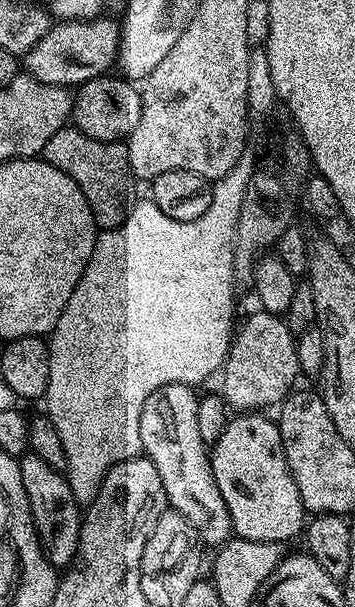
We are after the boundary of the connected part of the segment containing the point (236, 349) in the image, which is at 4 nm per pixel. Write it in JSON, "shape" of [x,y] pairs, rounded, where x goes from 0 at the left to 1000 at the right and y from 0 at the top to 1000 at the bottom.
{"shape":[[[724,511],[715,521],[701,521],[690,527],[690,535],[676,535],[676,540],[665,545],[648,568],[645,583],[634,590],[628,601],[628,614],[634,613],[634,641],[628,641],[628,651],[637,662],[642,662],[648,674],[665,675],[679,682],[701,682],[715,675],[758,675],[758,672],[772,666],[772,669],[789,667],[800,661],[803,654],[814,651],[817,646],[828,644],[831,634],[825,633],[834,626],[842,626],[842,608],[837,605],[837,562],[831,558],[828,549],[814,545],[811,534],[803,532],[800,526],[786,521],[769,521],[758,514],[744,511]]]}

